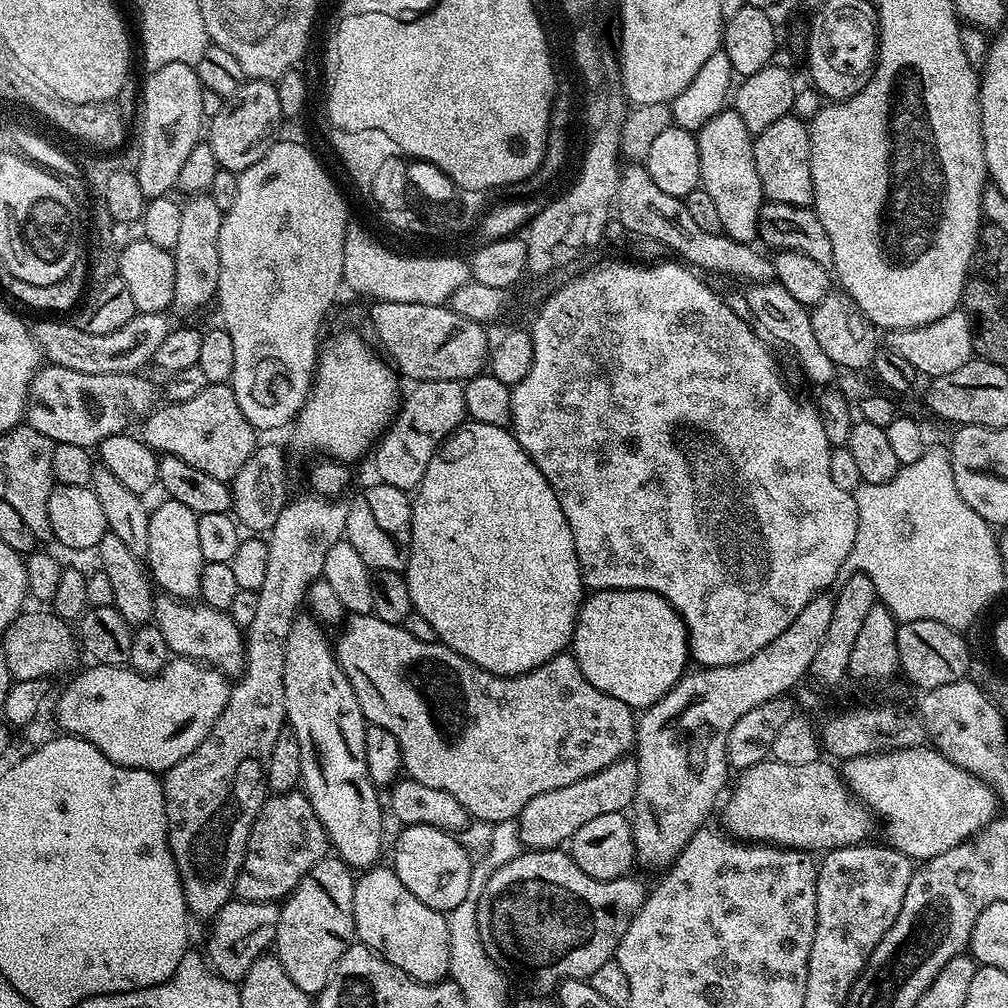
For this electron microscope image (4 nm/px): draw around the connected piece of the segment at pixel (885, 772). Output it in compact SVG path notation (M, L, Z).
M932 746L893 748L869 756L850 758L843 761L842 775L857 800L867 805L873 813L881 812L884 815L884 820L888 823L887 843L916 862L934 858L964 840L969 840L998 816L996 791L985 780L979 780L974 774L950 762Z

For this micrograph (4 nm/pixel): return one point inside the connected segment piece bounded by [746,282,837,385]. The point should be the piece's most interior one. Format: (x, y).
(786, 319)

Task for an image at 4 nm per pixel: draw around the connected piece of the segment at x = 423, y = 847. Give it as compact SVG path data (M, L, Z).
M404 826L399 830L390 864L398 878L402 878L402 886L406 886L418 902L426 902L426 906L445 914L452 912L470 890L473 857L468 857L467 850L451 832L434 830L434 826Z

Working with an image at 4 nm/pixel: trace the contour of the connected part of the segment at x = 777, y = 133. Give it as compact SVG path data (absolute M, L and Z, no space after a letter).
M796 114L778 118L778 122L758 133L754 140L754 166L758 166L758 178L769 201L804 208L812 204L814 186L810 178L808 124L800 121Z

